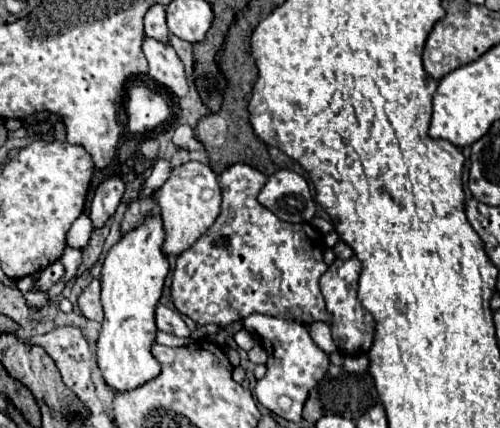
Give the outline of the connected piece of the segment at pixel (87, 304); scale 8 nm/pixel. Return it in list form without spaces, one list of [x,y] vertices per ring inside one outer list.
[[[93,279],[91,285],[79,295],[79,309],[87,319],[93,321],[103,321],[103,307],[101,307],[101,299],[99,299],[99,279]]]

